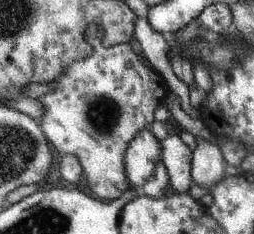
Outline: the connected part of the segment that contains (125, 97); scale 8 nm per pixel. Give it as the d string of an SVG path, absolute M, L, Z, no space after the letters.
M126 43L110 46L102 53L90 54L73 62L54 83L59 85L55 91L38 97L43 105L41 119L37 121L42 133L60 156L68 153L76 157L82 169L81 184L86 193L102 201L116 199L129 184L123 168L126 146L140 130L152 123L154 110L166 102L169 91L164 78L148 65L135 43Z

